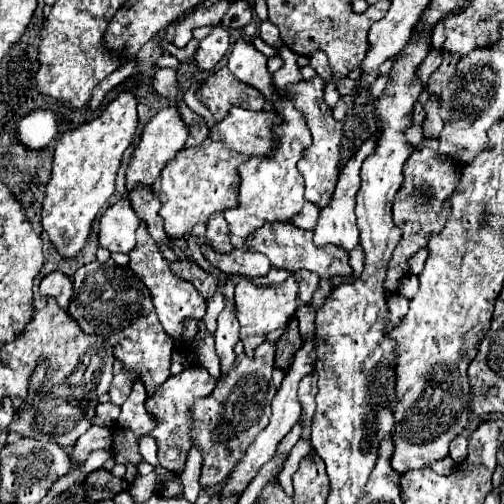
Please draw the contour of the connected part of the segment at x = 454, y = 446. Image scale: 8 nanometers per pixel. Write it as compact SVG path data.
M458 435L452 443L450 443L450 457L454 463L462 463L468 455L468 439L464 435Z

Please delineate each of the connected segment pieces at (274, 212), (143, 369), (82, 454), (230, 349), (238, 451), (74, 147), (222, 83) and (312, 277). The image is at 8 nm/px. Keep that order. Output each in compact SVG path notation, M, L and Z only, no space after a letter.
M276 87L276 91L280 99L272 101L272 107L276 115L282 119L282 125L274 129L276 149L268 153L266 159L250 157L246 163L238 167L238 173L242 177L242 183L238 189L238 207L224 211L224 219L230 225L230 241L234 247L240 247L240 249L246 249L244 239L248 233L256 231L268 221L288 221L304 205L304 179L300 171L296 169L296 163L304 147L308 147L308 143L312 141L310 129L304 121L302 111L296 109L292 95L288 95L286 89Z
M108 259L106 263L92 261L82 265L72 277L72 287L74 295L66 313L80 325L84 333L108 339L108 343L114 347L116 361L122 363L124 371L114 376L108 391L110 401L114 405L122 405L136 379L144 383L150 397L170 377L170 355L174 343L160 327L144 283L140 283L130 267L120 267Z
M92 425L74 445L70 457L72 461L84 463L86 457L96 451L96 449L106 449L110 451L112 445L112 429L110 427L100 427L100 425Z
M228 300L225 302L222 313L218 315L216 329L216 353L222 363L222 377L224 377L224 371L228 371L228 367L236 359L234 345L238 343L238 337L240 337L240 323L236 319L234 307Z
M262 343L256 347L254 357L250 361L252 373L246 373L242 379L230 379L226 375L222 381L216 383L214 391L208 397L194 401L190 407L192 427L190 439L192 445L202 451L202 473L200 473L200 487L210 489L222 483L232 471L234 463L240 461L248 445L256 439L256 435L268 425L270 419L270 403L274 399L276 387L272 383L272 369L274 369L274 343Z
M122 91L94 121L80 125L58 141L52 161L52 175L42 203L42 227L64 259L72 259L82 251L96 213L114 193L116 171L120 167L122 153L132 143L136 125L136 97Z
M226 67L208 77L208 81L198 91L198 99L204 107L208 107L216 121L224 119L230 107L252 111L260 111L266 107L266 97L258 89L234 79L234 75L226 71Z
M296 271L292 275L298 283L298 291L302 293L302 301L308 303L308 299L312 299L312 295L314 295L314 289L318 287L320 277L316 273L310 273L310 271Z

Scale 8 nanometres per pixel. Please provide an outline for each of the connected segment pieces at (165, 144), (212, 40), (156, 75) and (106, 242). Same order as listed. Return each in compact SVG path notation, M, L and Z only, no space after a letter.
M174 105L164 107L162 111L158 111L158 115L154 115L144 125L140 143L138 143L138 147L132 153L130 165L126 169L126 191L130 193L132 189L138 189L138 187L146 187L146 189L154 191L156 185L158 185L158 177L160 177L160 171L162 171L164 163L168 159L172 159L184 147L186 135L188 135L186 123L180 119L180 115L178 115L178 111L176 111Z
M214 27L212 33L200 41L200 47L194 53L194 65L200 71L210 71L222 61L228 49L230 49L228 31L224 27Z
M158 69L150 75L150 87L162 97L176 95L176 71L174 69Z
M120 199L112 207L106 209L100 217L98 239L100 247L108 249L110 253L128 253L136 243L136 227L140 225L138 215L132 209L128 199Z

